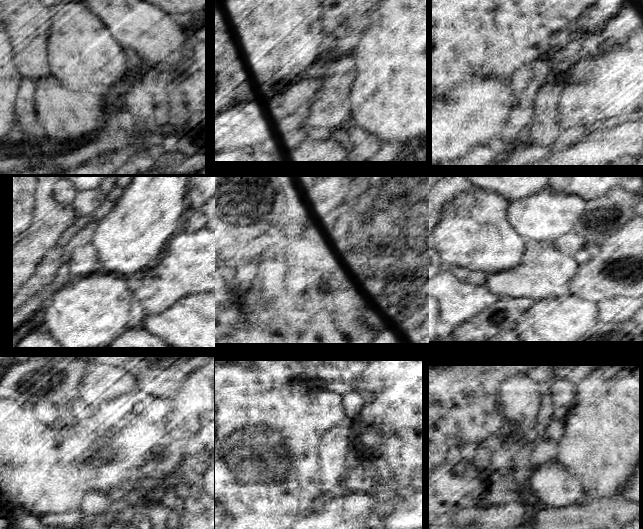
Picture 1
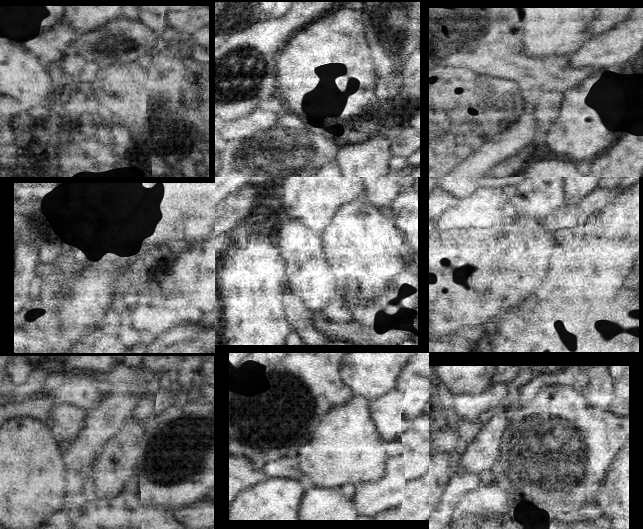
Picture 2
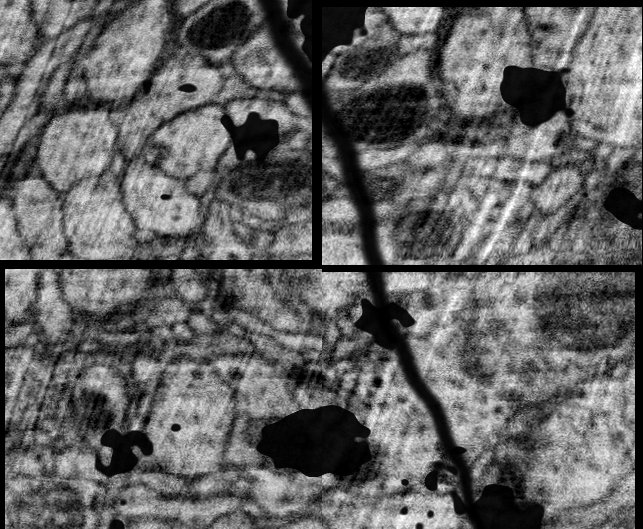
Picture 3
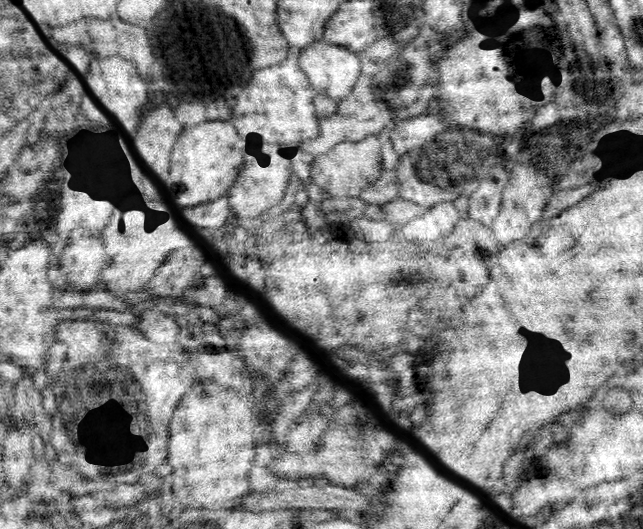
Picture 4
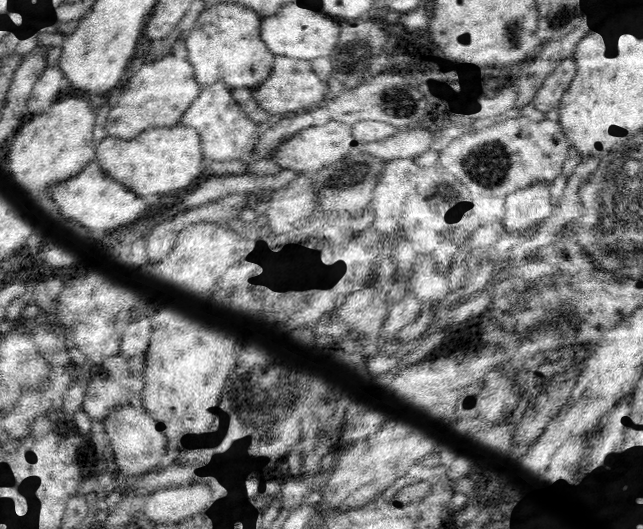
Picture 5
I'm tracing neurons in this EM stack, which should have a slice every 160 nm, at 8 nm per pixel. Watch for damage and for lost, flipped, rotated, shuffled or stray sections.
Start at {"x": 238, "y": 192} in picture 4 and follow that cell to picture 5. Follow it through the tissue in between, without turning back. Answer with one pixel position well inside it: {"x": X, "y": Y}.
{"x": 225, "y": 129}

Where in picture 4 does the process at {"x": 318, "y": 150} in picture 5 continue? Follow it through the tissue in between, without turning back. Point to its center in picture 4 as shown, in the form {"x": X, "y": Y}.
{"x": 352, "y": 167}

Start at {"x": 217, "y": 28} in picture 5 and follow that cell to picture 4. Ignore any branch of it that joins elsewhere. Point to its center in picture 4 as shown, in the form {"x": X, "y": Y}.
{"x": 279, "y": 107}

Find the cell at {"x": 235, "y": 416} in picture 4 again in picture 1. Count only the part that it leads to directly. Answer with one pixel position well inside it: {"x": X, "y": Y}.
{"x": 609, "y": 427}

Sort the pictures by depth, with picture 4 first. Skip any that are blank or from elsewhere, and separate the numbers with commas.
4, 2, 3, 1, 5

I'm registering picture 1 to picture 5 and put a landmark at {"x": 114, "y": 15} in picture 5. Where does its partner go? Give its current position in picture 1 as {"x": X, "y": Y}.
{"x": 152, "y": 189}

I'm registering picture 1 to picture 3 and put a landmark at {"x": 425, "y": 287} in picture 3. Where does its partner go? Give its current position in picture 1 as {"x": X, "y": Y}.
{"x": 263, "y": 237}

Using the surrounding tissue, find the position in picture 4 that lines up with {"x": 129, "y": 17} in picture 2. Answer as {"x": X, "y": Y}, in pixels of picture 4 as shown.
{"x": 292, "y": 182}

